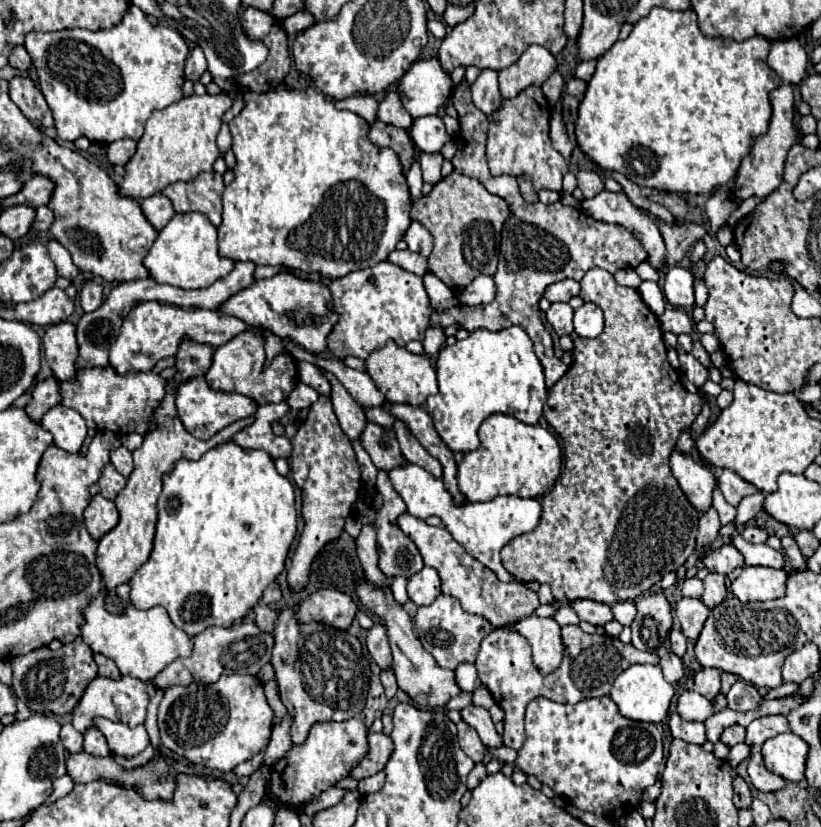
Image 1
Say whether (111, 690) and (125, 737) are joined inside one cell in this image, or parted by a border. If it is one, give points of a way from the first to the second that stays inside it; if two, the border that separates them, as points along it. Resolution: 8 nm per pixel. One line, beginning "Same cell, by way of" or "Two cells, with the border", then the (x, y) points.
Two cells, with the border (95, 728), (95, 718), (100, 717), (109, 719), (110, 721), (123, 723), (124, 725), (127, 725), (131, 728), (144, 724)

